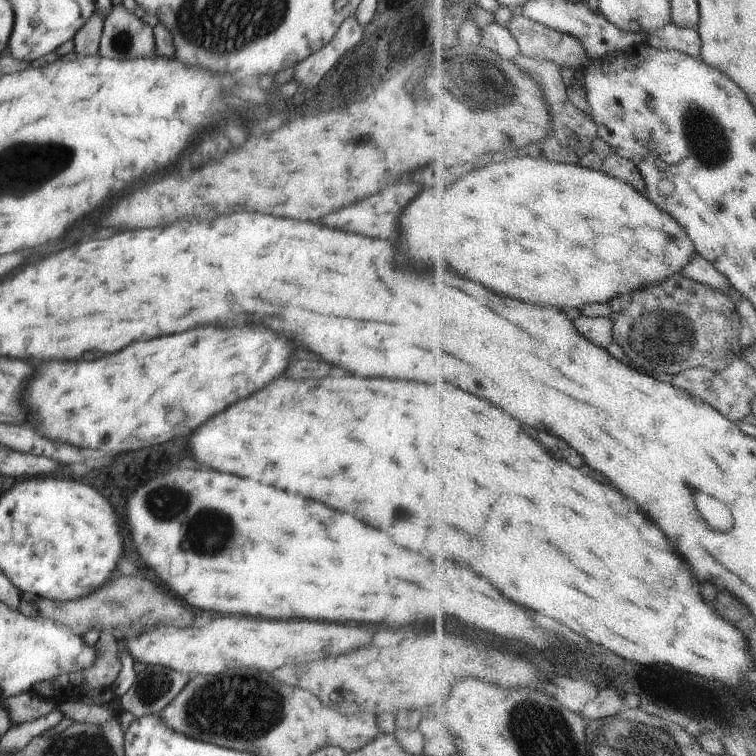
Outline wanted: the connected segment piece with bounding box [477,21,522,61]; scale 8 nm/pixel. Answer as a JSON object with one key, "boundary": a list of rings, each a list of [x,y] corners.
{"boundary":[[[497,21],[484,26],[477,41],[482,46],[502,54],[506,60],[515,60],[522,52],[520,43],[509,26],[504,27]]]}

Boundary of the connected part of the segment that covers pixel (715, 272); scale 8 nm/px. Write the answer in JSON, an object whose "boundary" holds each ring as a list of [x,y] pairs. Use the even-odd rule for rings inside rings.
{"boundary":[[[700,253],[694,258],[694,262],[690,262],[690,266],[686,266],[686,270],[682,274],[698,282],[713,286],[716,290],[722,291],[722,294],[730,295],[730,298],[737,301],[745,297],[732,286],[730,278],[722,274],[718,267],[714,266],[713,262],[710,262],[710,259]]]}

